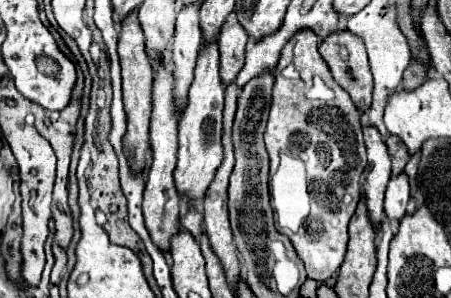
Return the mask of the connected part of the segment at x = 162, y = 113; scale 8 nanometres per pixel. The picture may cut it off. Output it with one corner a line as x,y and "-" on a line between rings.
164,62
154,66
154,86
152,86
152,120
150,120
150,140
152,140
152,166
146,174
146,188
144,188
144,224
146,230
150,230
152,242
166,254
170,252
170,240
174,234
180,230
180,208
178,208
178,192
174,186
172,172
176,168
176,150
178,150
178,140
176,140
176,124
178,116
174,114
174,94
172,94
172,84
174,76
172,72
164,66

